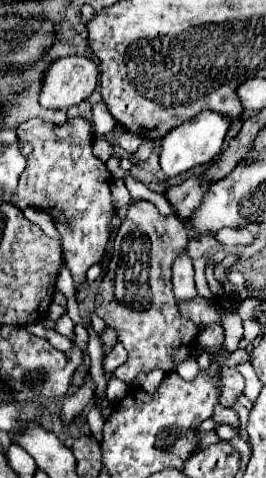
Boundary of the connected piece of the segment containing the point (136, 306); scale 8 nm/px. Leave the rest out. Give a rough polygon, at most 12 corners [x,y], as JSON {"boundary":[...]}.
{"boundary":[[129,206],[95,314],[129,352],[123,382],[175,372],[199,328],[179,314],[173,260],[189,234]]}

